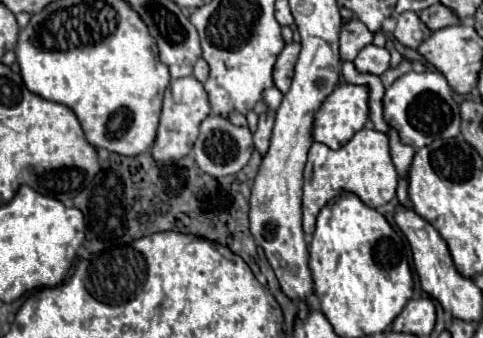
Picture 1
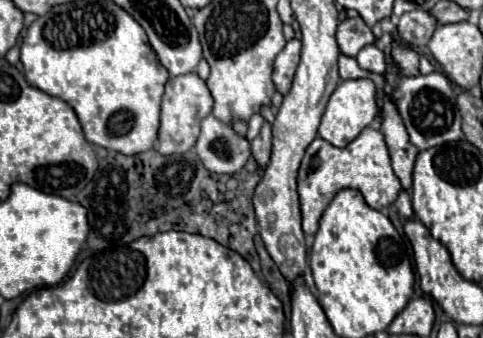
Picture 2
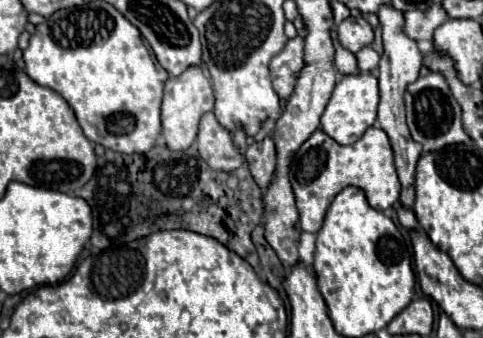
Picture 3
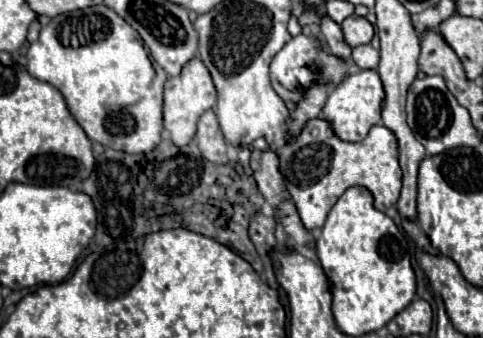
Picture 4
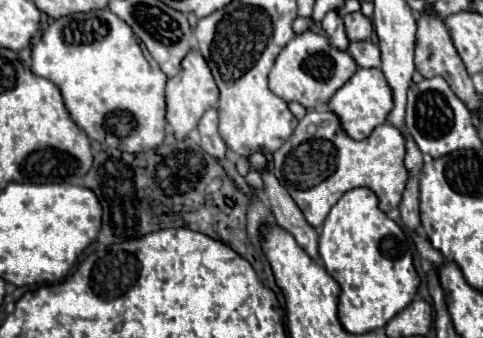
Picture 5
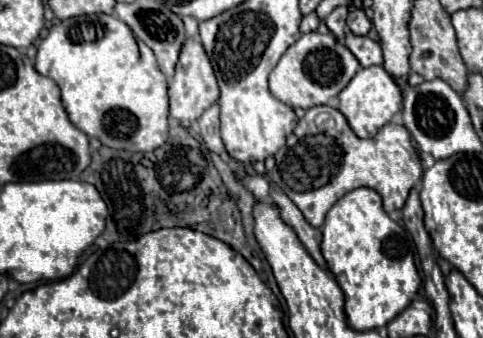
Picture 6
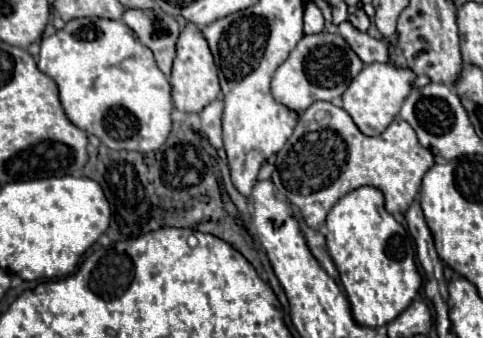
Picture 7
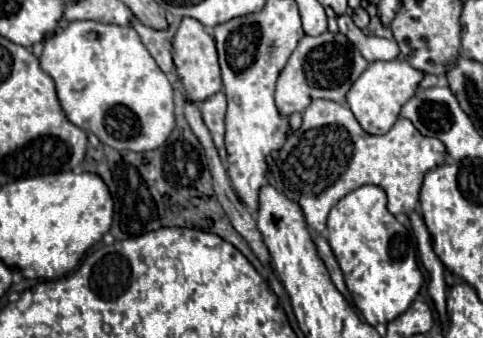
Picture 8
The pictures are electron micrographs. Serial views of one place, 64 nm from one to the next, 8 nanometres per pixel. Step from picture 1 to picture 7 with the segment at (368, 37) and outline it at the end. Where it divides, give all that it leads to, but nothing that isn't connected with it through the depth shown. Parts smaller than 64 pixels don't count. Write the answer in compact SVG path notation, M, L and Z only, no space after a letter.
M362 8L354 10L354 12L348 16L348 20L350 20L358 30L362 30L362 32L366 32L368 26L370 26L370 20L368 20L368 16L366 16L366 12L364 12Z

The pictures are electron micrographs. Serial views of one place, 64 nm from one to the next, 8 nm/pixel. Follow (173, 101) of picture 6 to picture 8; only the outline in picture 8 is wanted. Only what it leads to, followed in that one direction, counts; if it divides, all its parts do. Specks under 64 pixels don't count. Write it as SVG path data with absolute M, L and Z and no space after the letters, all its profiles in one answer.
M182 18L178 32L174 34L174 66L180 80L180 92L192 102L202 102L208 96L222 90L222 76L218 64L218 52L214 36L196 18Z

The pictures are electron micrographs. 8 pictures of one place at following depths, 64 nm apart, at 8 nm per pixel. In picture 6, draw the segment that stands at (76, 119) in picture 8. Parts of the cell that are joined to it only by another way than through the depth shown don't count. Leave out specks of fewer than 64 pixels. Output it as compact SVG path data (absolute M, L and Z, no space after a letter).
M108 14L76 16L64 20L60 26L52 26L38 46L34 64L42 76L48 76L58 84L62 106L76 128L98 138L108 148L130 152L152 152L168 138L168 86L166 76L157 65L152 50L136 41L132 30L122 20Z

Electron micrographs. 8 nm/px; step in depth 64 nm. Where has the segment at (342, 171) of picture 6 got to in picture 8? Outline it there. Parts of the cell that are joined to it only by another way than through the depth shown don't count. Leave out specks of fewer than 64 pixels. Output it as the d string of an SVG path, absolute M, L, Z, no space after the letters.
M312 100L302 114L300 130L294 132L278 152L274 186L300 204L308 228L322 234L326 230L330 208L364 184L384 188L388 194L388 210L392 214L412 214L426 172L444 164L446 156L446 148L438 138L422 136L406 118L400 118L390 132L374 136L362 130L346 104Z

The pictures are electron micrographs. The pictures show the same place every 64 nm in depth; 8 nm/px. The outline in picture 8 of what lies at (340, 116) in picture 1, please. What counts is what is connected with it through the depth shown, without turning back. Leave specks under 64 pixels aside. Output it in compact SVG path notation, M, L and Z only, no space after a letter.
M396 58L396 60L388 60L388 62L384 62L384 60L370 62L368 68L362 72L362 76L350 88L346 102L352 108L360 126L368 134L374 134L374 136L386 134L398 120L400 108L416 94L416 88L422 82L422 78L424 78L424 72L412 68L404 58Z

